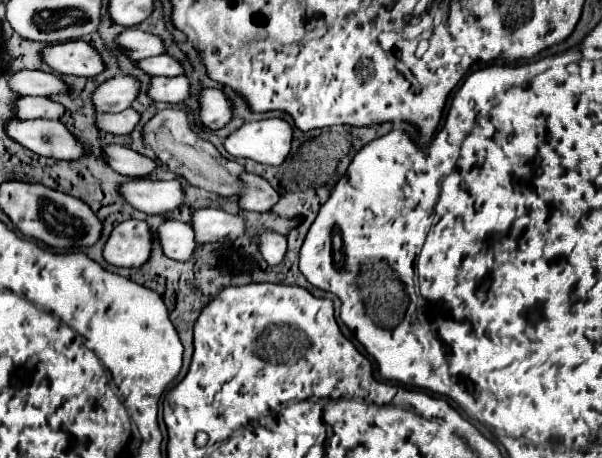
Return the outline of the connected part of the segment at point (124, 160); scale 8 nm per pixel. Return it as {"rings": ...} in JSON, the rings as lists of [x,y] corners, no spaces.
{"rings":[[[110,145],[104,149],[106,151],[106,161],[108,165],[118,171],[124,177],[150,177],[156,171],[156,161],[148,159],[146,155],[140,155],[138,151],[132,151],[122,145]]]}

